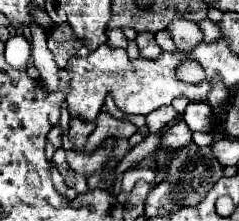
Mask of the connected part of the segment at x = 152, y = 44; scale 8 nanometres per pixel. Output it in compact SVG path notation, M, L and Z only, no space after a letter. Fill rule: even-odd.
M141 32L139 36L137 36L137 46L139 46L139 52L141 52L141 56L143 58L149 58L149 60L153 60L153 58L157 58L163 50L159 48L159 44L155 42L155 36L153 34L149 34L149 32Z

